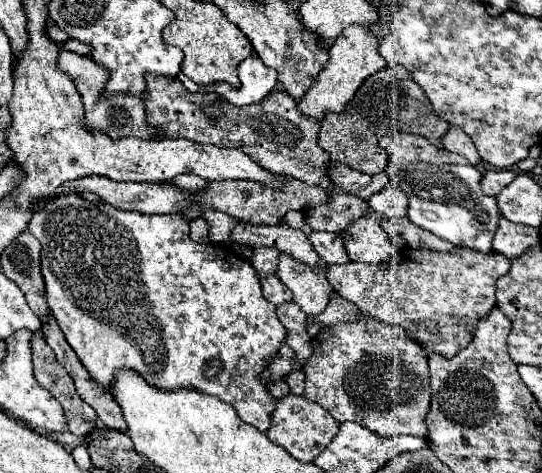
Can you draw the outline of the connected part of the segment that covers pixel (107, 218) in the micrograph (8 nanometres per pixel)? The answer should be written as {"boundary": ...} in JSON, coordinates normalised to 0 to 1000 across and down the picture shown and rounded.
{"boundary":[[[105,414],[98,419],[98,427],[90,427],[90,436],[83,436],[83,444],[72,444],[68,452],[61,452],[61,461],[50,474],[50,486],[76,512],[76,571],[79,571],[79,588],[83,588],[83,626],[87,626],[87,643],[109,685],[109,693],[120,706],[120,719],[127,723],[127,732],[138,740],[138,748],[146,753],[146,761],[153,765],[153,774],[164,782],[164,791],[172,795],[172,803],[179,803],[190,820],[197,820],[205,829],[205,803],[208,803],[208,786],[223,774],[245,778],[253,782],[275,812],[282,816],[297,816],[301,825],[312,820],[360,820],[371,825],[378,833],[400,837],[404,846],[426,854],[437,867],[437,879],[470,901],[474,909],[489,913],[500,896],[500,867],[507,863],[507,846],[500,841],[500,833],[493,829],[493,820],[478,808],[478,786],[489,774],[489,761],[511,744],[511,736],[522,727],[526,719],[526,693],[522,685],[511,677],[507,664],[507,647],[500,638],[493,638],[482,622],[482,600],[478,588],[470,579],[470,567],[437,541],[437,533],[430,537],[430,529],[423,520],[393,520],[393,516],[367,516],[356,512],[349,503],[349,465],[334,452],[297,452],[297,457],[271,457],[271,452],[256,452],[256,448],[231,448],[231,444],[216,444],[201,431],[168,431],[149,414]]]}

